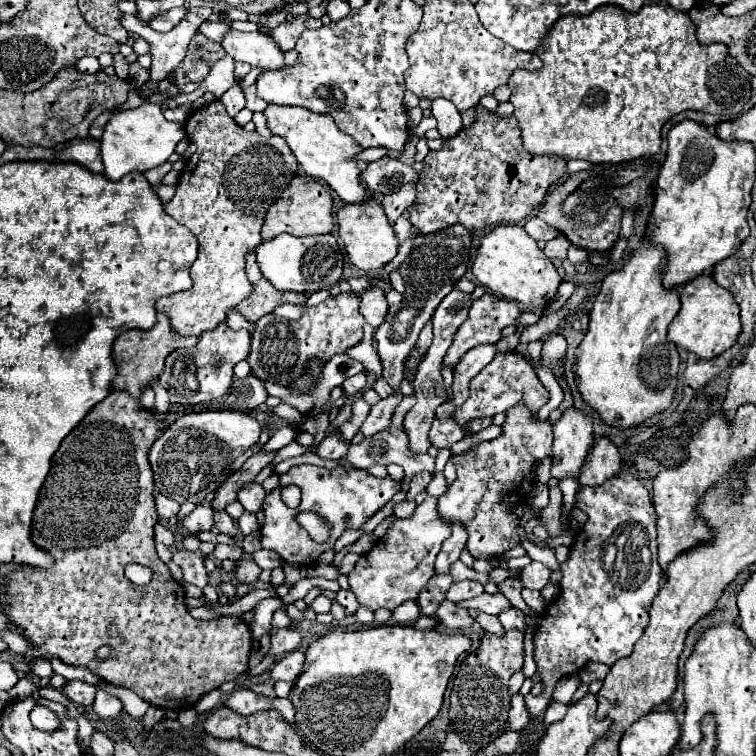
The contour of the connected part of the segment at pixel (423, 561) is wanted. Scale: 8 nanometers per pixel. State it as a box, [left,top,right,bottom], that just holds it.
[348,496,452,610]

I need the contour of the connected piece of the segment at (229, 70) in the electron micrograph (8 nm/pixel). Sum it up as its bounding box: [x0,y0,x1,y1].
[179,56,236,98]

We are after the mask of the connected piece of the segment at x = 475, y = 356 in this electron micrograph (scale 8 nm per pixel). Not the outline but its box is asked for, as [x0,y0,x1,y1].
[452,344,498,406]

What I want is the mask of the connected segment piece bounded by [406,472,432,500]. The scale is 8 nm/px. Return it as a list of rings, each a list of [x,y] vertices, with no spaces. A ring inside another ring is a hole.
[[[420,472],[420,474],[414,474],[412,482],[410,482],[410,490],[408,490],[408,500],[414,500],[416,494],[420,494],[422,490],[426,490],[428,482],[432,480],[432,474],[430,472]]]

